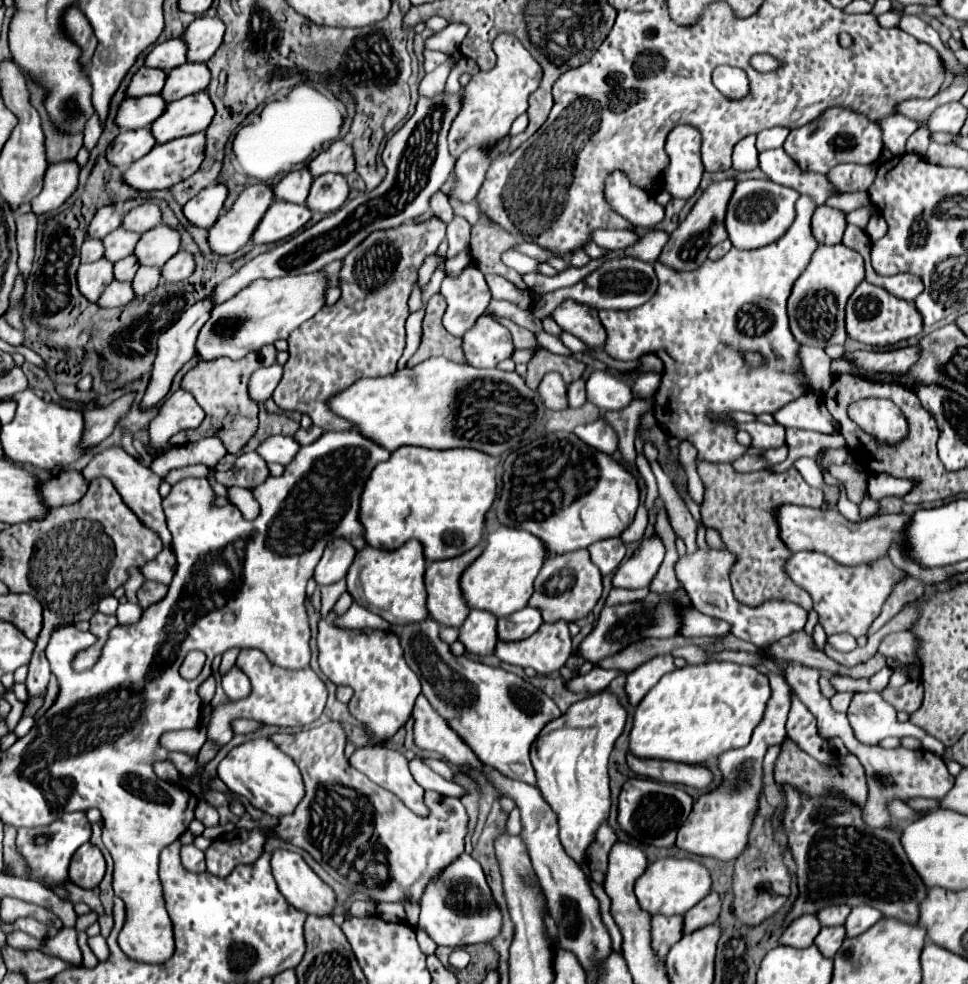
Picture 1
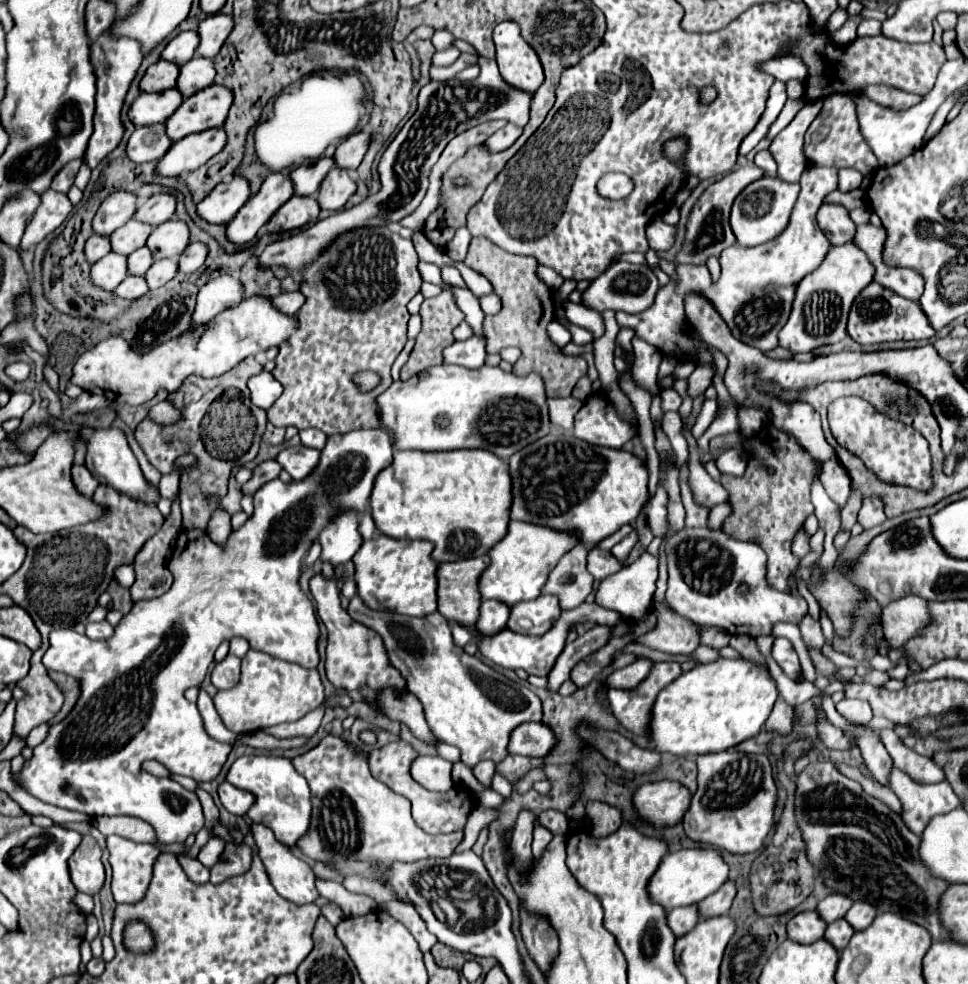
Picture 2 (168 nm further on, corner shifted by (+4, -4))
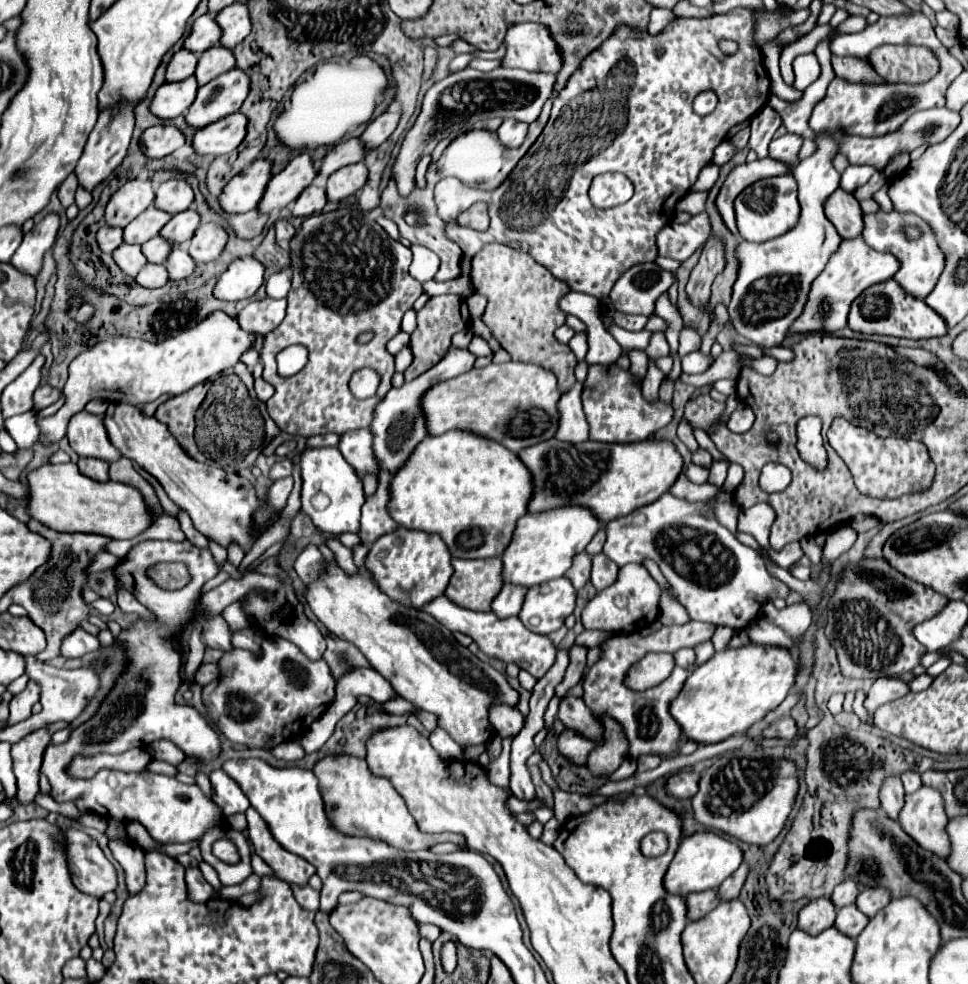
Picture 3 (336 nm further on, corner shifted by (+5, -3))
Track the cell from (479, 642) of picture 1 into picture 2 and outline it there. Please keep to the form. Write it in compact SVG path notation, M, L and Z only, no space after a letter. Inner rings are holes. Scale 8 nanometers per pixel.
M484 600L480 606L480 616L478 616L478 622L474 626L474 632L482 638L494 636L496 632L506 628L508 614L510 614L510 608L504 606L502 602Z

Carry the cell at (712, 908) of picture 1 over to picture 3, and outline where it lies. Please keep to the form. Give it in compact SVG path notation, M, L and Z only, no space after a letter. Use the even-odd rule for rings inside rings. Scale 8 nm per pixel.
M741 863L741 867L719 885L719 895L723 901L731 901L731 899L739 897L739 891L747 879L747 873L749 873L747 863Z

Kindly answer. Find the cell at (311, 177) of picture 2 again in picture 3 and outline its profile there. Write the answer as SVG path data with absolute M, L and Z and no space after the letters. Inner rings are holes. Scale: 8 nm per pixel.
M351 137L347 141L337 143L329 155L323 161L323 167L319 169L319 179L327 179L331 173L335 173L337 169L345 167L345 165L353 165L363 161L367 155L367 147L363 145L363 141L359 137Z

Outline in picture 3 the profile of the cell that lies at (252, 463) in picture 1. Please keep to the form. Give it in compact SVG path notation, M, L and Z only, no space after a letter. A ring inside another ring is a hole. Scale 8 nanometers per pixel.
M283 459L283 461L279 461L279 463L273 465L273 469L271 469L271 479L289 477L291 471L293 471L293 463L291 463L291 459Z

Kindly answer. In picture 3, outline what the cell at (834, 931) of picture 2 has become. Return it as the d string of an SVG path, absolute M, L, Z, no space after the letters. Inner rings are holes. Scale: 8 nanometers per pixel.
M847 905L843 909L837 911L837 919L835 919L835 927L839 931L843 931L845 935L849 935L851 939L855 939L869 923L869 917L859 913L857 905Z

